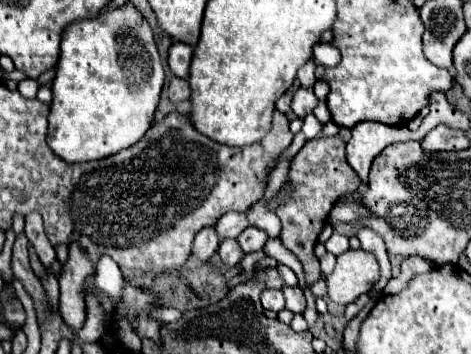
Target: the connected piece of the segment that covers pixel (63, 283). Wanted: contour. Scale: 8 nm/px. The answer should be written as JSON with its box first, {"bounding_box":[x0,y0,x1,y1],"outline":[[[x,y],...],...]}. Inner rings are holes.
{"bounding_box":[60,243,94,329],"outline":[[[78,243],[68,245],[68,261],[60,271],[60,315],[70,329],[80,329],[86,321],[86,303],[84,303],[84,279],[94,275],[94,265],[84,255]]]}

